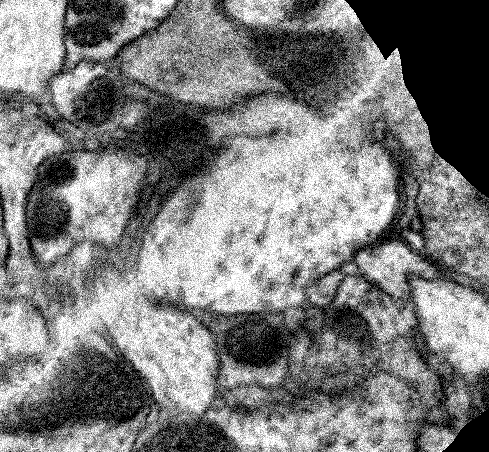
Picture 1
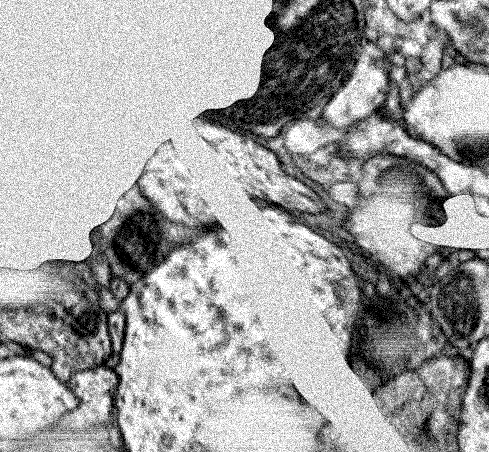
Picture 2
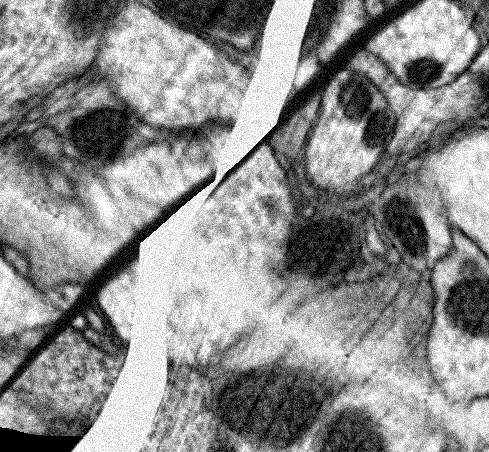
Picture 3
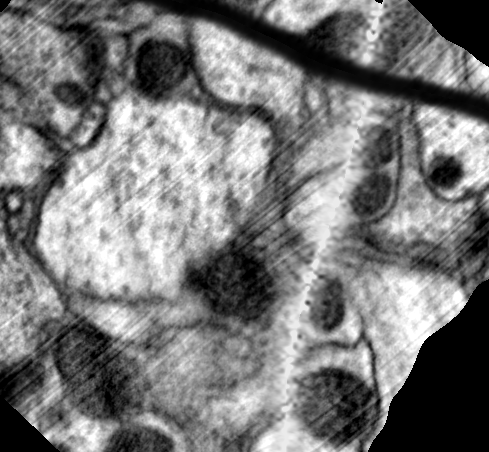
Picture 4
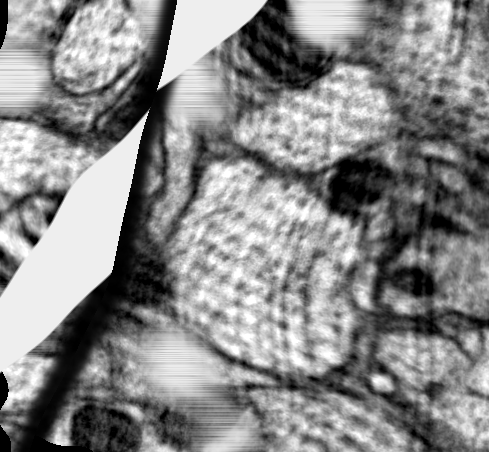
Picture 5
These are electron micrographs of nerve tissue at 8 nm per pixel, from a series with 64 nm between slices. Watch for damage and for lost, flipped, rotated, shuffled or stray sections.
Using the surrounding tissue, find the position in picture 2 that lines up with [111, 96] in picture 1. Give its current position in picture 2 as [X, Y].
[453, 318]

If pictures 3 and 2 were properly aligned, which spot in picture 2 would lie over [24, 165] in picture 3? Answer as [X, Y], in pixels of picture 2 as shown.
[80, 291]

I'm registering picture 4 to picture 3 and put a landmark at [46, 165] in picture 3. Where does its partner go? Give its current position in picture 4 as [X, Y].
[106, 75]

